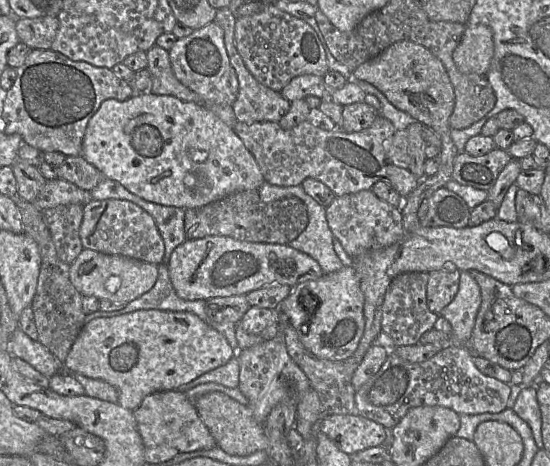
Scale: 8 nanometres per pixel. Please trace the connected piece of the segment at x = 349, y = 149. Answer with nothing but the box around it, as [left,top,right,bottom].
[233,115,419,199]

